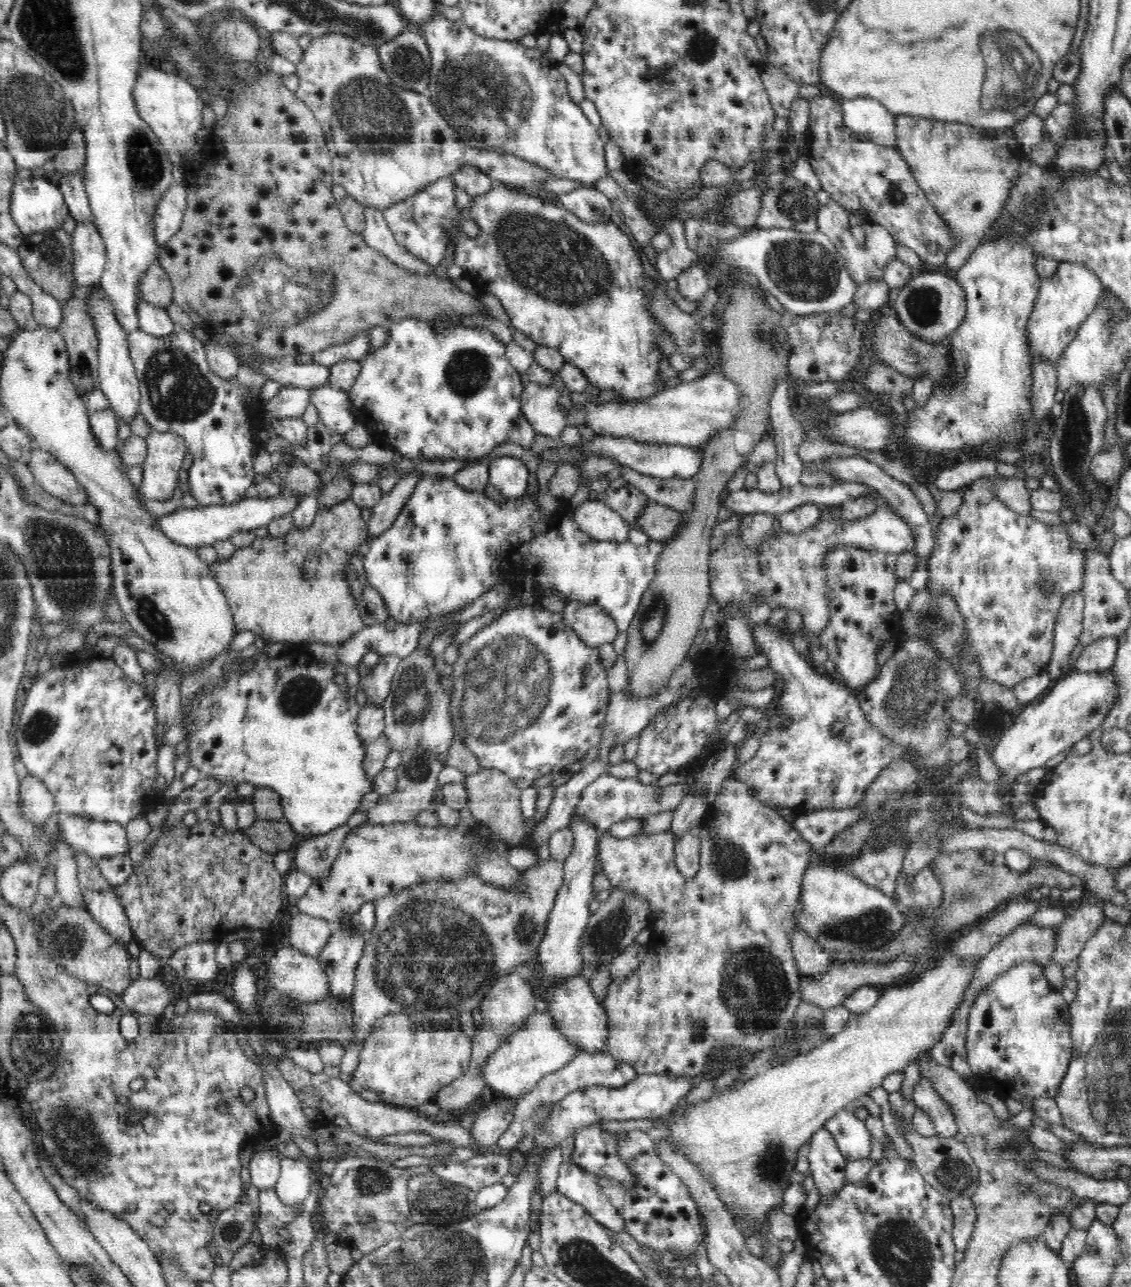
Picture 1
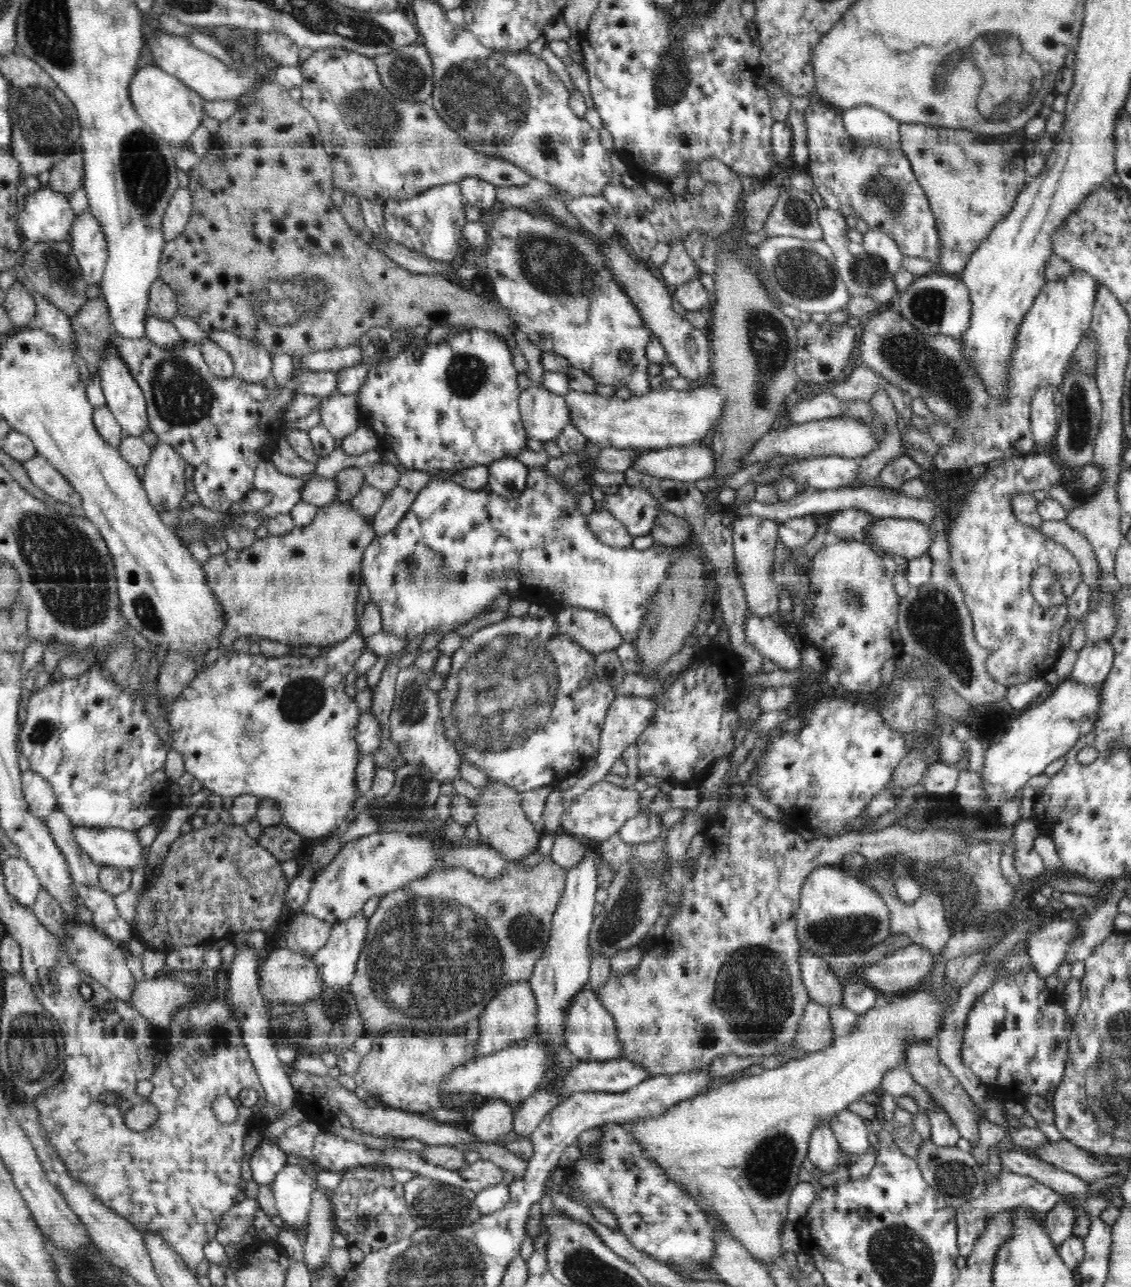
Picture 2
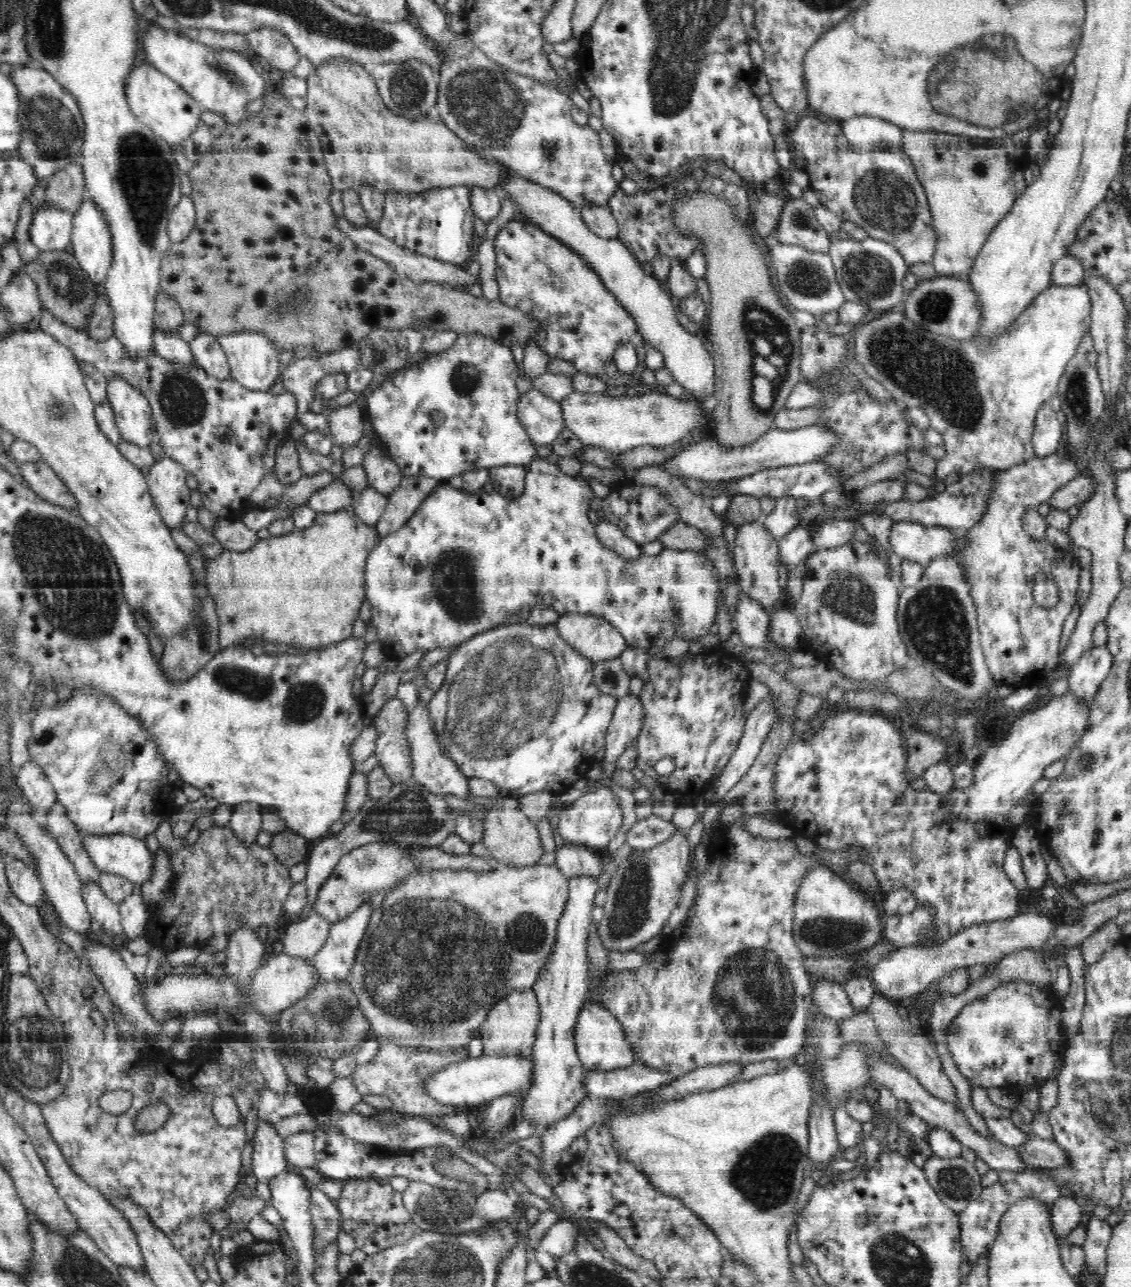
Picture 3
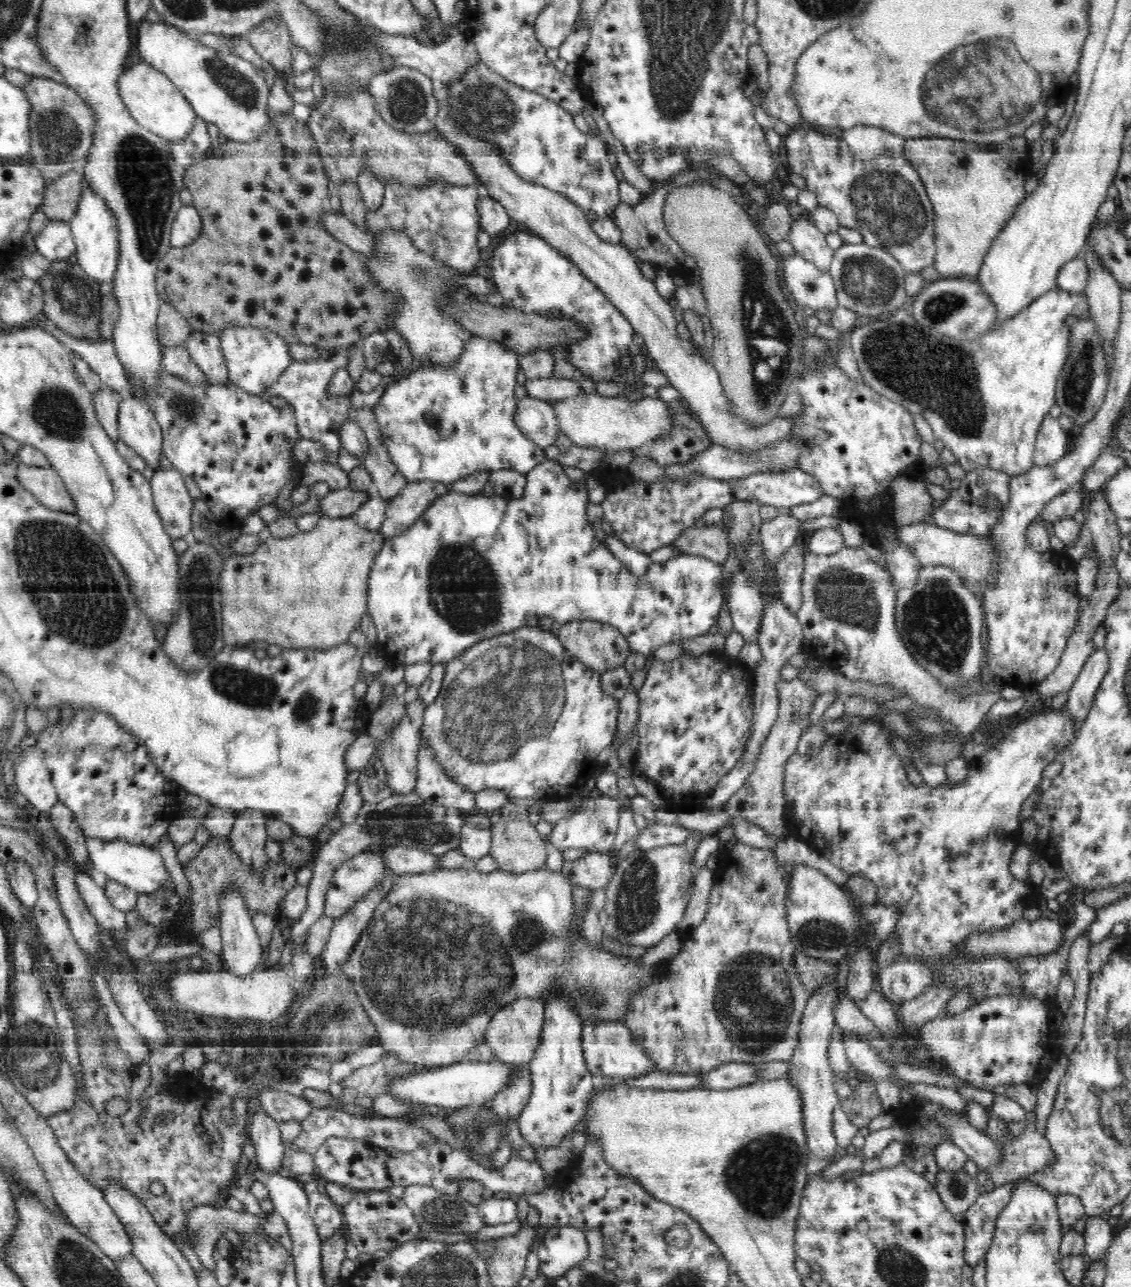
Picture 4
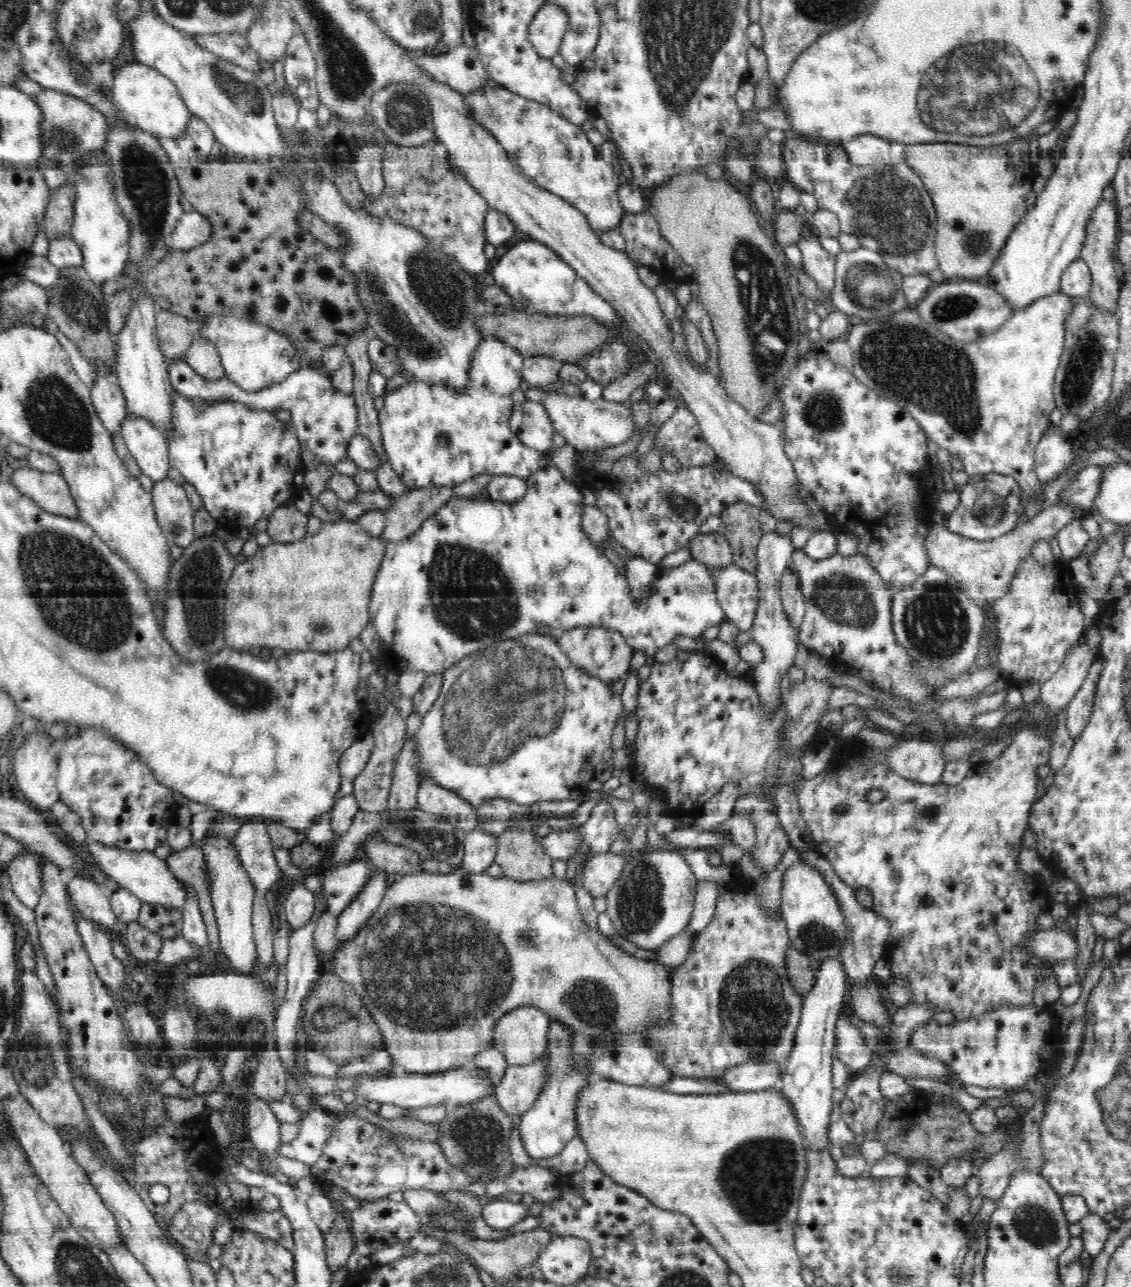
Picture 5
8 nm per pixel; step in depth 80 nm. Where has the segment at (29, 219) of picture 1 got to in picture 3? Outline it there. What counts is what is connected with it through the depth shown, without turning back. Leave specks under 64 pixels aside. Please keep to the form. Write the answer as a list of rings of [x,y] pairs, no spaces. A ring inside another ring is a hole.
[[[44,203],[33,212],[29,236],[41,251],[66,251],[71,246],[73,214]]]

